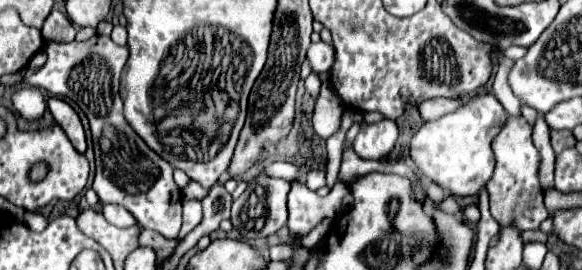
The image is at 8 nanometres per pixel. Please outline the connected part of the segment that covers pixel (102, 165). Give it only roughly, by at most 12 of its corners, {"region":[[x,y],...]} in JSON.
{"region":[[45,40],[19,84],[67,96],[89,120],[93,190],[175,238],[173,168],[123,116],[127,46]]}

